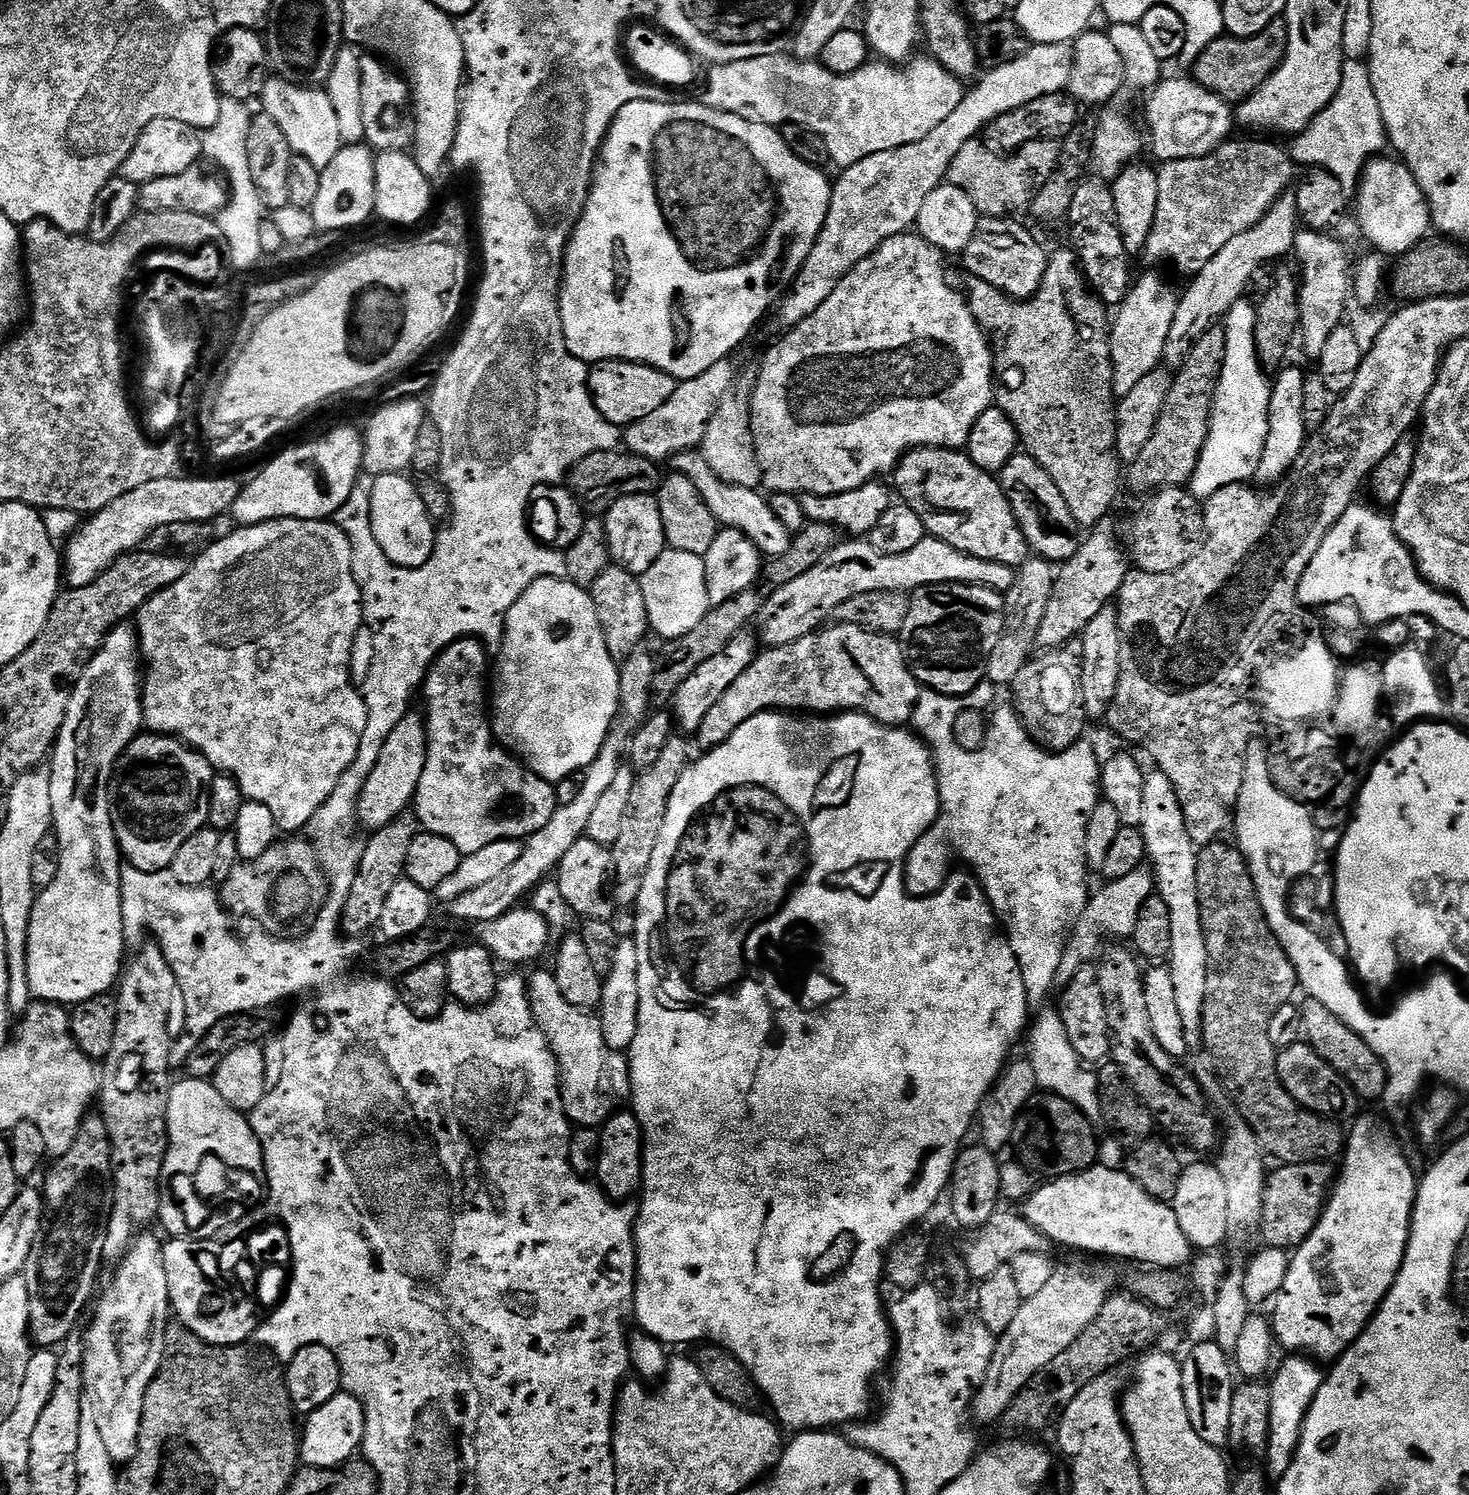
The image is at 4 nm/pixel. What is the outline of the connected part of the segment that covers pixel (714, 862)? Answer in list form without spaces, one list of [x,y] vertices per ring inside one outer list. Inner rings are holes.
[[[769,710],[742,722],[734,734],[722,746],[705,751],[701,760],[693,759],[674,794],[670,794],[670,806],[666,810],[666,822],[662,822],[662,834],[658,834],[658,846],[654,846],[654,858],[650,858],[650,870],[642,882],[640,896],[635,902],[636,933],[634,939],[638,946],[638,1034],[627,1050],[628,1073],[632,1083],[630,1097],[631,1111],[636,1113],[640,1129],[644,1132],[644,1183],[642,1195],[638,1200],[638,1211],[634,1231],[636,1233],[636,1299],[634,1317],[639,1331],[648,1333],[665,1346],[671,1344],[692,1344],[695,1340],[719,1344],[734,1354],[742,1366],[752,1376],[761,1397],[772,1403],[776,1411],[775,1419],[785,1429],[792,1430],[832,1430],[835,1424],[851,1425],[865,1419],[872,1396],[868,1393],[868,1383],[889,1367],[894,1356],[894,1333],[886,1311],[886,1300],[880,1297],[880,1280],[886,1276],[886,1253],[905,1232],[915,1229],[916,1224],[936,1203],[940,1195],[945,1195],[952,1182],[952,1171],[956,1159],[960,1157],[964,1135],[968,1127],[973,1127],[980,1106],[984,1103],[996,1079],[1004,1071],[1013,1055],[1012,1047],[1025,1035],[1030,1024],[1028,1011],[1030,1005],[1026,986],[1022,986],[1022,970],[1018,970],[1018,958],[1008,945],[995,912],[986,898],[980,881],[967,871],[949,875],[944,887],[932,896],[919,898],[909,896],[904,891],[904,862],[910,850],[931,830],[940,816],[940,795],[936,785],[936,765],[927,744],[919,736],[903,727],[889,728],[879,724],[860,712],[841,712],[839,714],[785,714],[780,710]]]

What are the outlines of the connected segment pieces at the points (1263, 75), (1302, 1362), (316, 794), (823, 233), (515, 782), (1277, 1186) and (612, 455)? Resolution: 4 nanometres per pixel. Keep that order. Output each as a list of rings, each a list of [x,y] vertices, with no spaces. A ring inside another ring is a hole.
[[[1283,19],[1268,24],[1266,30],[1250,38],[1238,38],[1227,34],[1220,36],[1196,59],[1194,79],[1197,84],[1221,96],[1229,102],[1247,100],[1274,74],[1274,70],[1284,61],[1288,49],[1288,26]]]
[[[1288,1354],[1285,1357],[1284,1361],[1281,1359],[1275,1365],[1274,1371],[1270,1376],[1270,1383],[1268,1384],[1268,1389],[1270,1390],[1270,1438],[1268,1439],[1268,1451],[1266,1453],[1266,1459],[1268,1459],[1266,1472],[1272,1478],[1284,1476],[1286,1470],[1290,1470],[1290,1462],[1294,1462],[1294,1454],[1300,1445],[1308,1411],[1318,1394],[1318,1390],[1324,1385],[1324,1377],[1326,1375],[1325,1369],[1320,1369],[1323,1367],[1317,1361],[1303,1354]]]
[[[271,520],[235,529],[229,536],[207,545],[195,561],[189,563],[186,574],[166,590],[150,597],[134,617],[134,631],[139,641],[139,655],[148,663],[142,680],[142,724],[149,733],[174,736],[195,748],[210,761],[213,769],[230,775],[238,782],[245,798],[262,802],[274,814],[274,822],[281,833],[296,834],[307,829],[318,814],[322,802],[330,798],[338,778],[348,769],[358,754],[362,734],[366,730],[368,711],[359,687],[351,684],[352,651],[356,635],[365,623],[364,604],[360,600],[360,581],[354,578],[350,538],[334,522],[328,520]]]
[[[1032,44],[1022,58],[987,69],[983,73],[985,76],[981,75],[971,85],[973,88],[965,91],[961,104],[952,115],[921,141],[883,150],[843,169],[832,184],[826,222],[818,234],[814,250],[810,250],[802,270],[779,305],[783,327],[793,328],[814,314],[814,310],[834,294],[834,286],[838,286],[838,282],[846,278],[862,258],[870,258],[882,242],[905,235],[915,225],[922,202],[926,202],[930,190],[945,183],[950,162],[954,162],[958,150],[962,150],[966,142],[977,139],[1000,116],[1038,98],[1063,93],[1072,80],[1073,59],[1074,52],[1068,44]]]
[[[475,638],[456,640],[436,658],[422,685],[422,715],[428,731],[426,770],[414,801],[414,815],[419,827],[433,832],[458,846],[461,857],[490,846],[499,840],[519,840],[533,836],[555,814],[556,789],[549,781],[534,774],[507,748],[497,744],[490,719],[490,660],[483,644]]]
[[[1315,1160],[1301,1164],[1280,1164],[1273,1172],[1271,1169],[1267,1173],[1258,1229],[1259,1239],[1264,1239],[1263,1243],[1267,1247],[1295,1250],[1311,1234],[1324,1212],[1334,1184],[1332,1167],[1331,1163]]]
[[[627,450],[615,452],[591,452],[582,462],[572,467],[566,477],[567,487],[571,488],[578,502],[592,514],[607,513],[609,508],[627,496],[634,494],[653,495],[660,487],[662,479],[661,465],[655,460],[647,460]]]

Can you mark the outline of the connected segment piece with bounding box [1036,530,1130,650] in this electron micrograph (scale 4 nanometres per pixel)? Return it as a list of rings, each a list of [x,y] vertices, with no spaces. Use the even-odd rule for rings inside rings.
[[[1100,530],[1089,531],[1092,533],[1081,539],[1074,558],[1059,565],[1050,603],[1046,605],[1046,615],[1042,617],[1042,626],[1038,626],[1037,649],[1062,648],[1083,636],[1090,621],[1098,618],[1103,608],[1113,603],[1112,599],[1119,594],[1120,587],[1125,587],[1130,571],[1129,553],[1120,549],[1114,533],[1096,531]]]

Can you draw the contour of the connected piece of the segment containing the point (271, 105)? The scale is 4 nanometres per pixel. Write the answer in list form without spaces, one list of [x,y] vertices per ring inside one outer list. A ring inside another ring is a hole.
[[[269,78],[265,83],[262,102],[263,111],[274,118],[274,122],[278,122],[295,155],[306,158],[306,162],[321,170],[334,162],[334,154],[338,154],[342,147],[338,134],[338,117],[334,115],[334,106],[323,87],[301,86],[291,84],[288,80]]]

